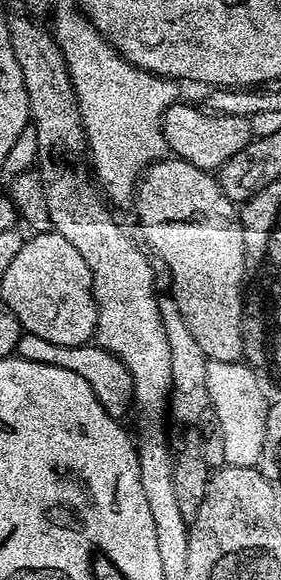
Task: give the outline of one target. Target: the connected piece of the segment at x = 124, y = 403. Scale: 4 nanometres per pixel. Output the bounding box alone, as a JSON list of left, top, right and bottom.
[16,333,133,419]

